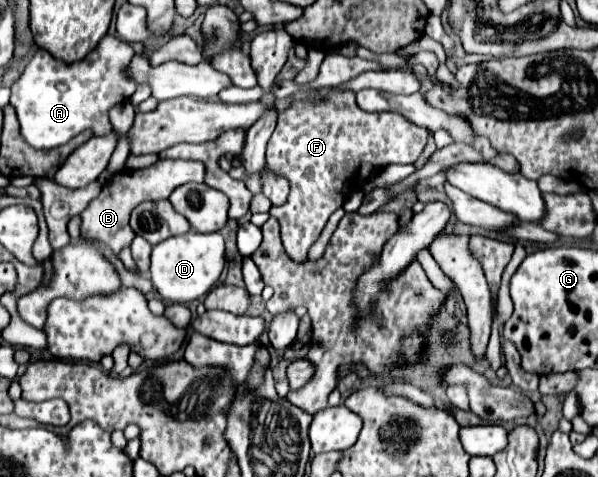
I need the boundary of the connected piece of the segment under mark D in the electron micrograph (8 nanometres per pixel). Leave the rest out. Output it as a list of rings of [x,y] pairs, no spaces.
[[[189,231],[153,247],[151,281],[167,303],[191,303],[203,297],[221,277],[225,267],[225,241],[221,233]]]

